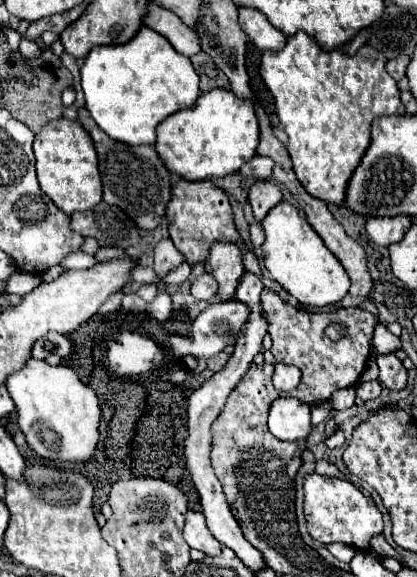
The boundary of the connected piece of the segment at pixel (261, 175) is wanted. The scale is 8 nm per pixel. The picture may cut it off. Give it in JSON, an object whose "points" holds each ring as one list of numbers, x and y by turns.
{"points":[[255,155,251,161,247,161,239,173,241,175,251,175,255,179,267,179,271,173,273,173,273,159,269,157,261,157,261,155]]}

